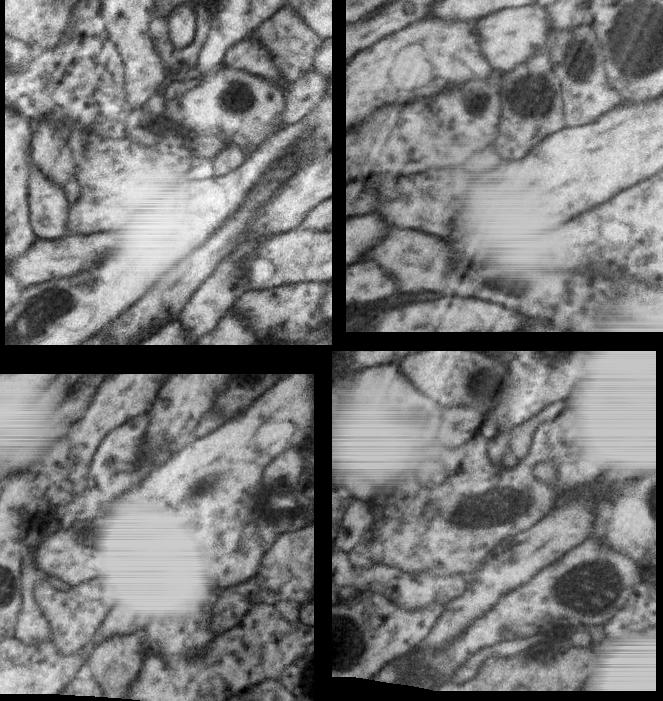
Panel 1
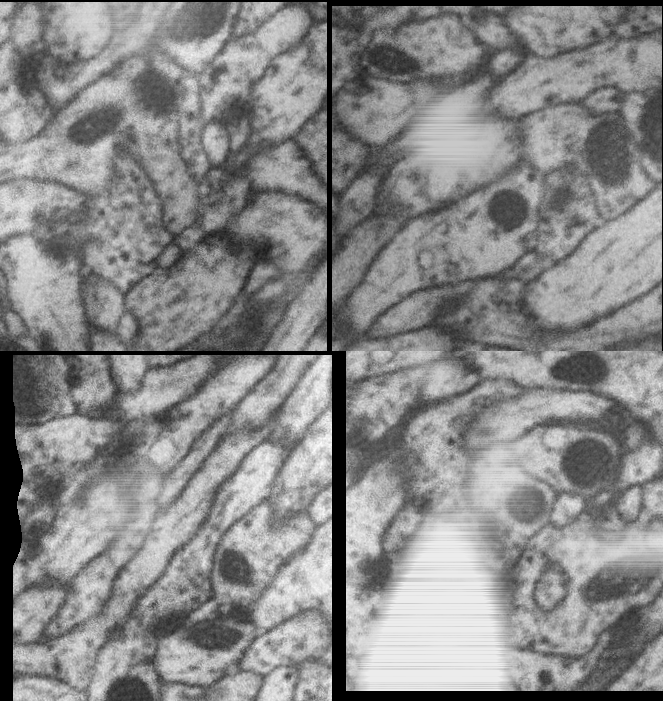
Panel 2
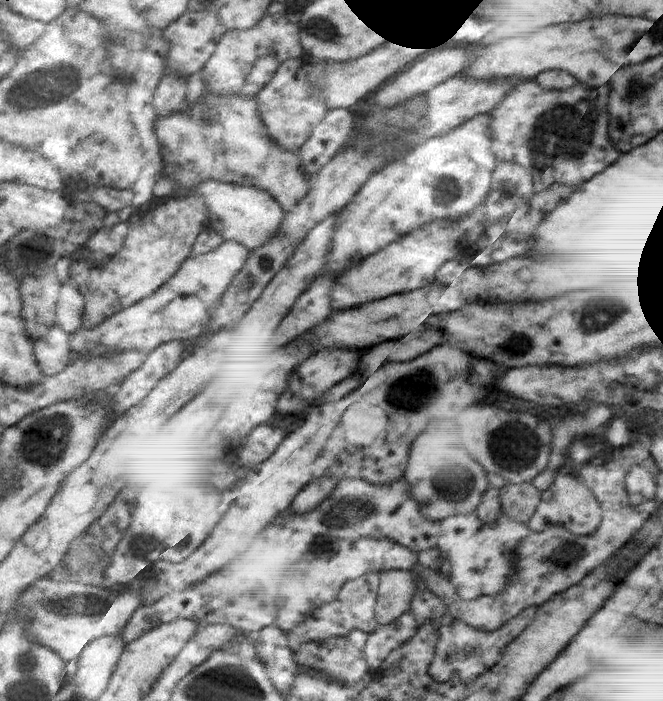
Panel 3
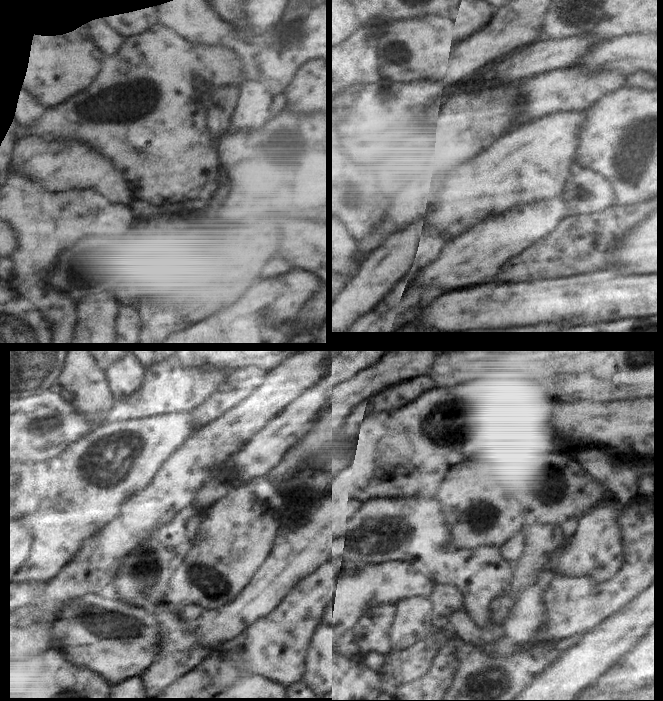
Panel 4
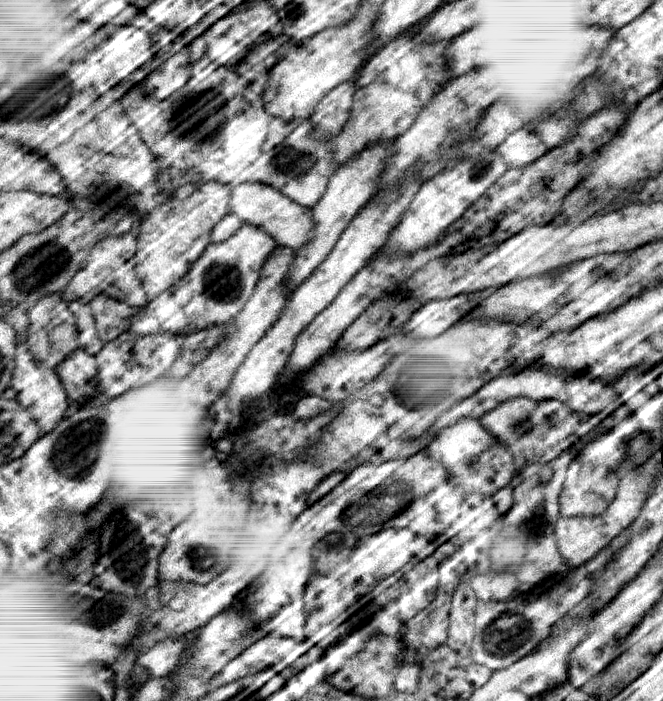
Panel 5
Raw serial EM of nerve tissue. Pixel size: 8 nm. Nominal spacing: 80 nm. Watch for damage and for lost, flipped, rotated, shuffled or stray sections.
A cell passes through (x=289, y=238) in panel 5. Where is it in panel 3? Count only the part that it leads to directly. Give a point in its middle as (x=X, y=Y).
(x=249, y=215)

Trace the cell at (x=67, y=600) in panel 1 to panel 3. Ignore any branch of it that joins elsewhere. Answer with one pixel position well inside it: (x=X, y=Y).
(x=143, y=661)

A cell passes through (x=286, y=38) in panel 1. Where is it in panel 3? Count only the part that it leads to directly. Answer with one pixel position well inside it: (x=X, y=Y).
(x=292, y=108)

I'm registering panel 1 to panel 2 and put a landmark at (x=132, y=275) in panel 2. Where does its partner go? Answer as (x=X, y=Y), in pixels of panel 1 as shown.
(x=88, y=143)

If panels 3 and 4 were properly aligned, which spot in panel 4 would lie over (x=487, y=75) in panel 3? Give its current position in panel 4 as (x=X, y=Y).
(x=568, y=77)

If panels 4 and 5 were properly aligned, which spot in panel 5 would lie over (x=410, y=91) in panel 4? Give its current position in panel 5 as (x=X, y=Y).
(x=317, y=45)

